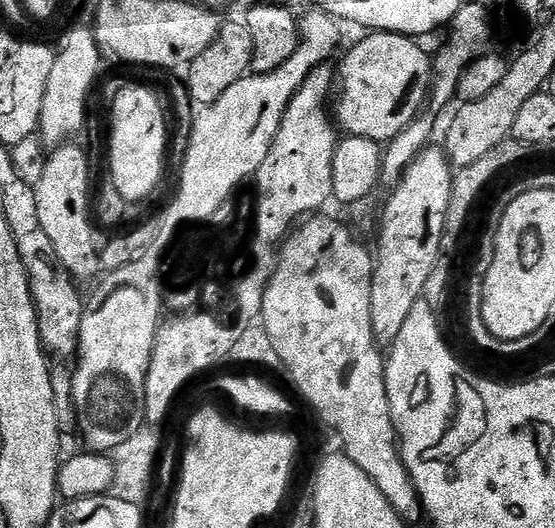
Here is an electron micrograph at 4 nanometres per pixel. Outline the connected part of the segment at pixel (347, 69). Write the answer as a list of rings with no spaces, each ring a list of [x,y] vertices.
[[[371,31],[359,44],[354,44],[347,50],[338,72],[336,68],[338,105],[335,108],[333,105],[332,108],[332,116],[337,127],[346,136],[372,138],[378,144],[385,146],[413,120],[418,119],[425,109],[422,107],[428,104],[428,97],[432,92],[432,56],[418,44],[421,43],[415,37],[401,36],[398,32]]]

